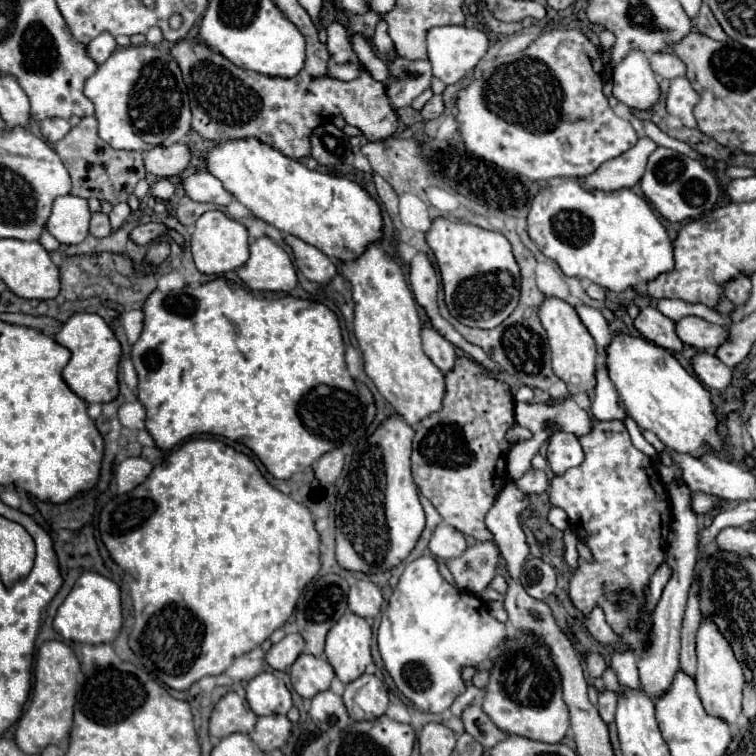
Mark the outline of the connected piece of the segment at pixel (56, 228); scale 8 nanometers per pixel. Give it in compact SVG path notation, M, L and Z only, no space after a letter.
M58 196L52 206L52 214L46 222L46 230L60 244L78 244L88 236L90 208L84 198L78 196Z

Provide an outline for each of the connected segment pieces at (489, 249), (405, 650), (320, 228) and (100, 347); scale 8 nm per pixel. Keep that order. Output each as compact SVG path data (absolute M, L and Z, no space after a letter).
M436 218L426 232L426 242L440 268L446 306L458 322L474 328L494 328L514 312L520 298L520 268L510 242L500 232L450 218Z
M427 555L412 560L404 568L398 586L388 600L388 608L382 612L382 622L378 628L378 650L398 690L410 702L414 702L418 710L440 714L448 710L456 696L466 690L460 676L462 668L482 664L498 646L498 642L502 642L502 638L506 638L506 628L490 614L488 604L472 594L462 594L450 582L446 582L438 572L436 560Z
M258 138L226 140L206 152L204 164L224 188L256 218L292 234L342 262L358 258L370 242L382 236L382 216L376 200L348 178L322 174L284 156Z
M76 312L72 314L62 328L56 332L54 340L66 346L72 352L70 362L64 368L66 384L86 402L110 402L118 396L118 360L120 360L120 342L114 338L112 330L98 314Z

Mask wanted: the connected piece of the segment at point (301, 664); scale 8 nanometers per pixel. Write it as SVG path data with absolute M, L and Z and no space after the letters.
M300 654L292 664L292 688L302 698L312 698L314 694L328 690L334 678L334 670L326 658L316 658L312 654Z

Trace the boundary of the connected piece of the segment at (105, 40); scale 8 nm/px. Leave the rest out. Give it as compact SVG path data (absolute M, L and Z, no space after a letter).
M100 34L98 38L94 38L94 40L86 46L88 56L90 56L96 64L106 62L106 58L108 58L114 50L116 50L116 40L114 40L114 36L110 36L110 34Z

